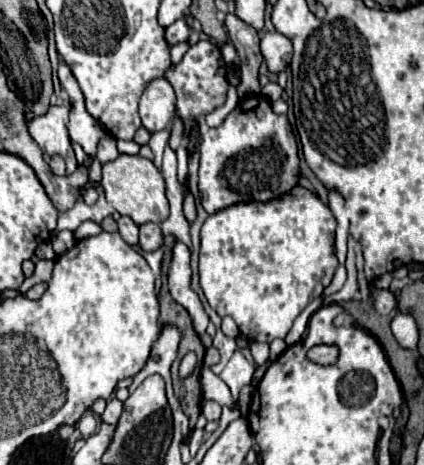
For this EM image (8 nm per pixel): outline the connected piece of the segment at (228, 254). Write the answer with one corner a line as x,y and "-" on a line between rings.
302,186
268,204
234,204
208,216
200,232
200,284
210,306
220,316
232,316
240,332
250,340
272,342
274,338
286,336
296,316
312,300
316,284
322,284
324,278
328,284
332,280
334,268
338,266
334,230
336,220
330,208

